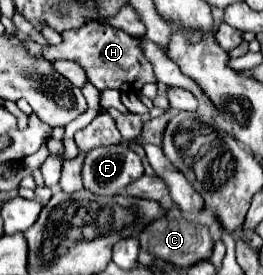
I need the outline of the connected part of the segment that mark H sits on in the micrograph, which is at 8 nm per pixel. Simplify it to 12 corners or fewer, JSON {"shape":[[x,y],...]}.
{"shape":[[94,21],[44,47],[100,91],[156,81],[140,39]]}

